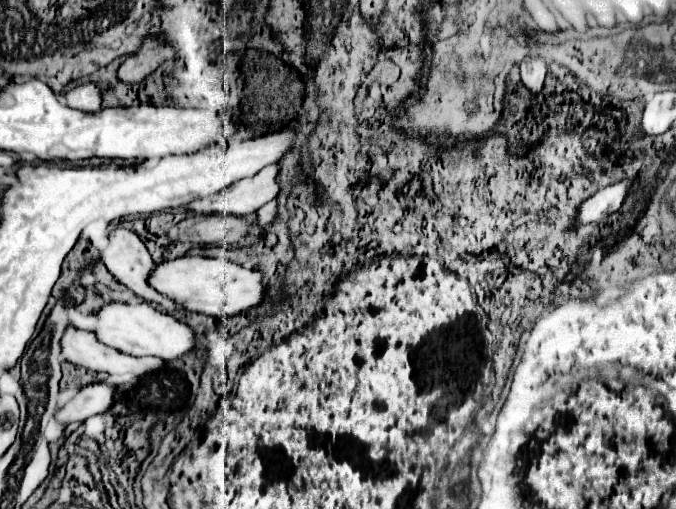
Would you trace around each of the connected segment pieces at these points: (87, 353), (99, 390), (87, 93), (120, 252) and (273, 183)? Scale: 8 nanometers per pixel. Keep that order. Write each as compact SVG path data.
M68 326L64 338L62 338L62 358L72 362L74 366L84 366L84 368L90 368L90 370L96 370L96 372L106 372L114 378L120 378L122 376L122 383L128 390L136 386L136 383L140 376L146 376L158 368L164 366L164 360L160 358L136 358L136 356L128 356L128 354L122 354L114 348L108 348L104 344L100 344L96 340L96 336L88 330L74 330Z
M108 382L86 386L78 392L76 398L72 398L66 406L62 406L54 418L58 424L84 422L94 414L106 412L108 406L112 406L114 396L116 396L116 388Z
M86 82L86 84L78 84L70 92L66 92L64 98L70 108L76 108L82 112L98 112L102 108L102 96L106 90L110 90L108 84Z
M126 228L110 230L108 240L108 246L102 250L102 262L108 272L144 300L158 302L164 308L174 308L170 300L160 296L146 282L154 270L154 262L142 240Z
M266 166L254 176L242 178L232 186L220 190L214 196L200 198L190 202L186 210L196 214L228 214L228 216L246 216L256 212L256 208L264 206L272 198L276 198L280 190L278 184L278 166Z

